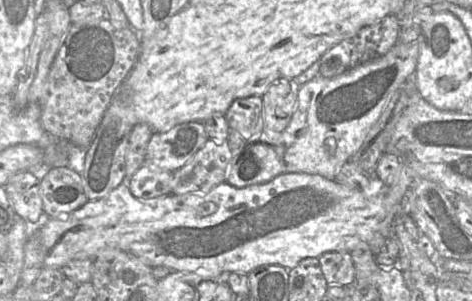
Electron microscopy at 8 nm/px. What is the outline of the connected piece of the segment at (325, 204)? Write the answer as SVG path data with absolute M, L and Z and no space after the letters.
M304 172L282 173L268 182L237 188L226 182L221 183L205 193L189 193L185 195L166 195L153 199L138 199L130 191L127 184L120 184L107 196L87 201L83 206L69 215L61 218L46 218L35 229L38 230L43 246L44 267L61 269L72 260L92 260L104 250L120 249L139 258L151 268L164 266L172 271L193 272L203 276L219 277L226 276L230 272L248 274L252 270L264 265L280 265L290 270L308 257L320 257L325 252L352 252L361 244L370 244L380 223L386 216L383 204L383 193L380 195L367 195L362 191L352 189L336 180L327 179L318 174Z

